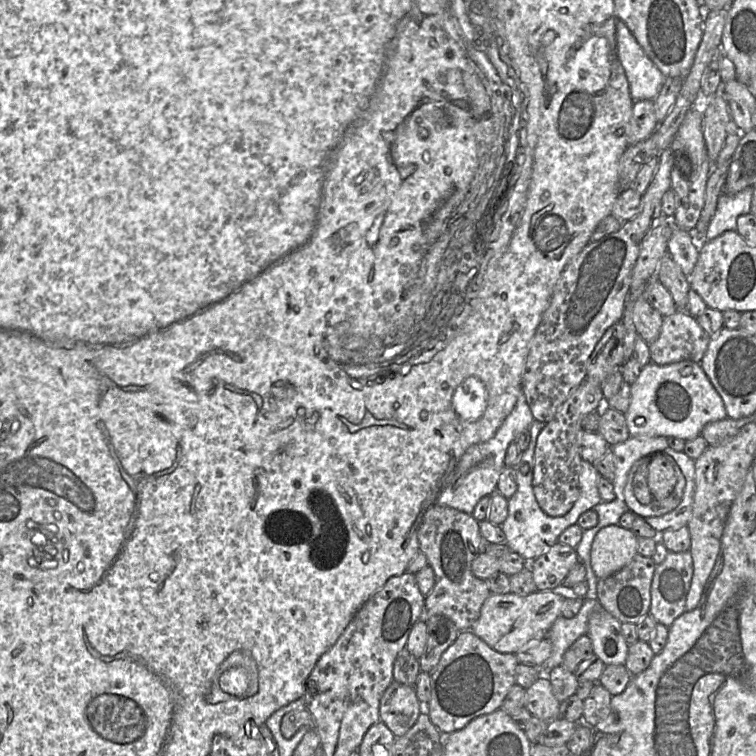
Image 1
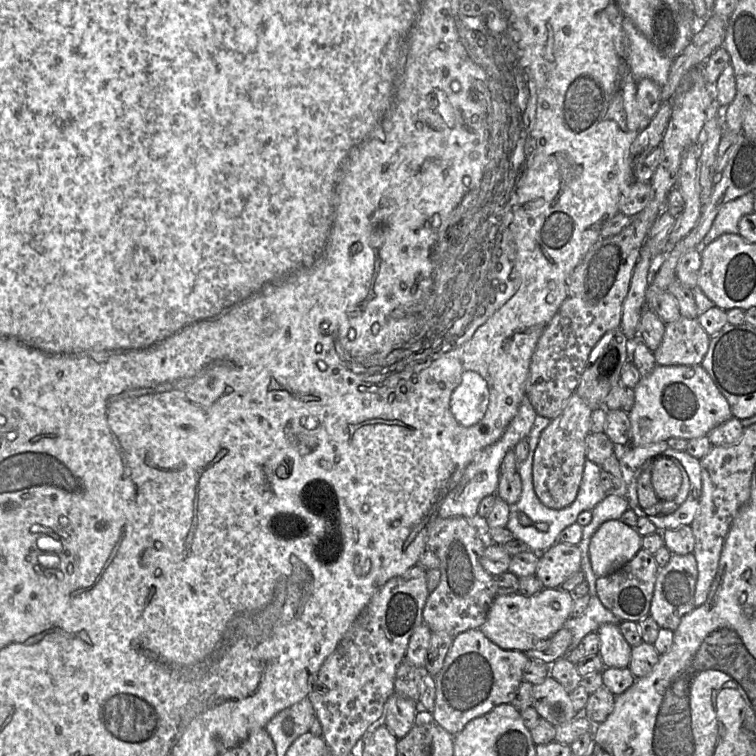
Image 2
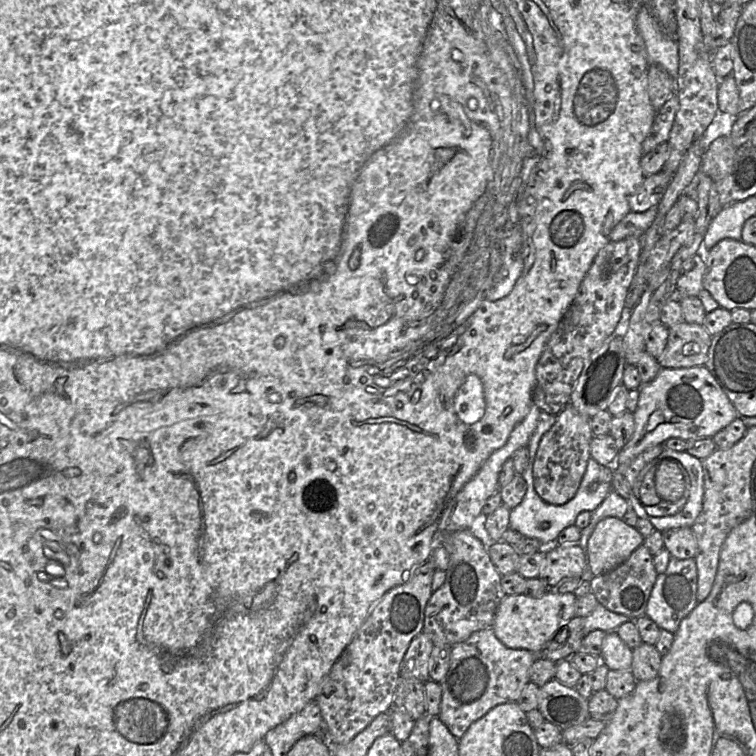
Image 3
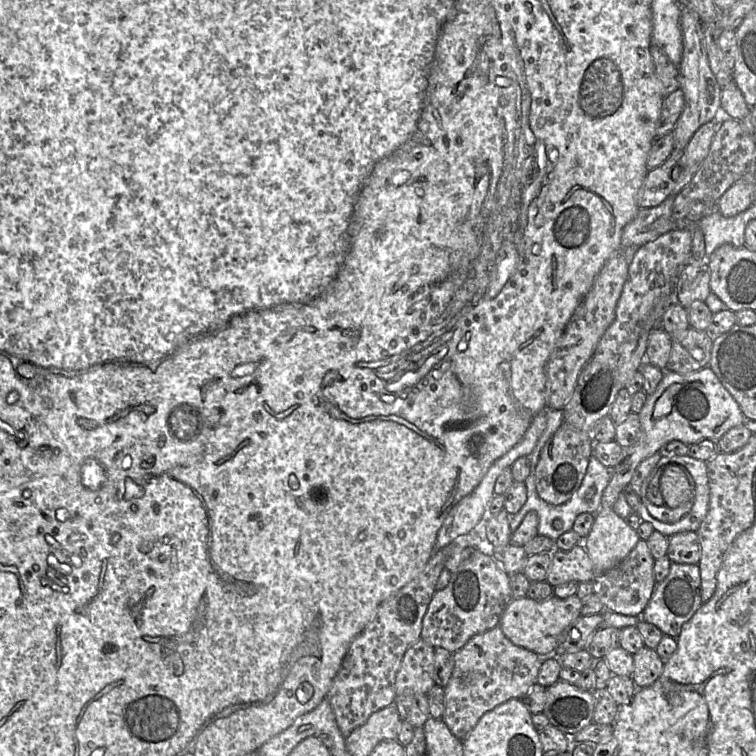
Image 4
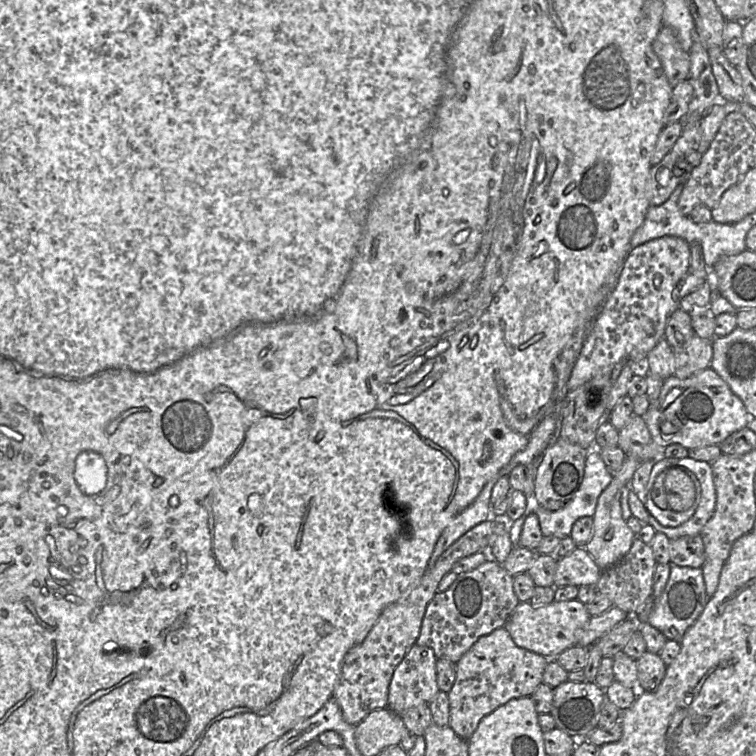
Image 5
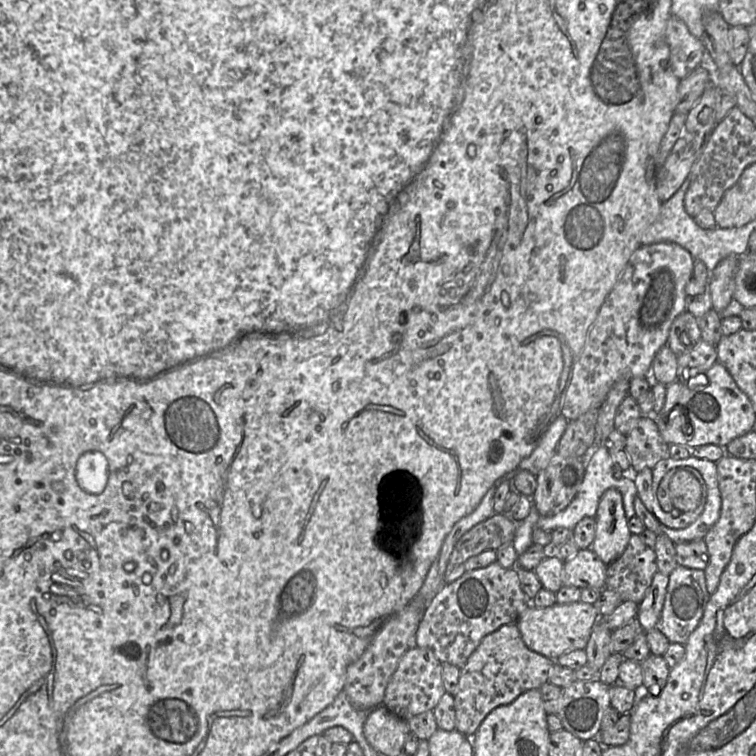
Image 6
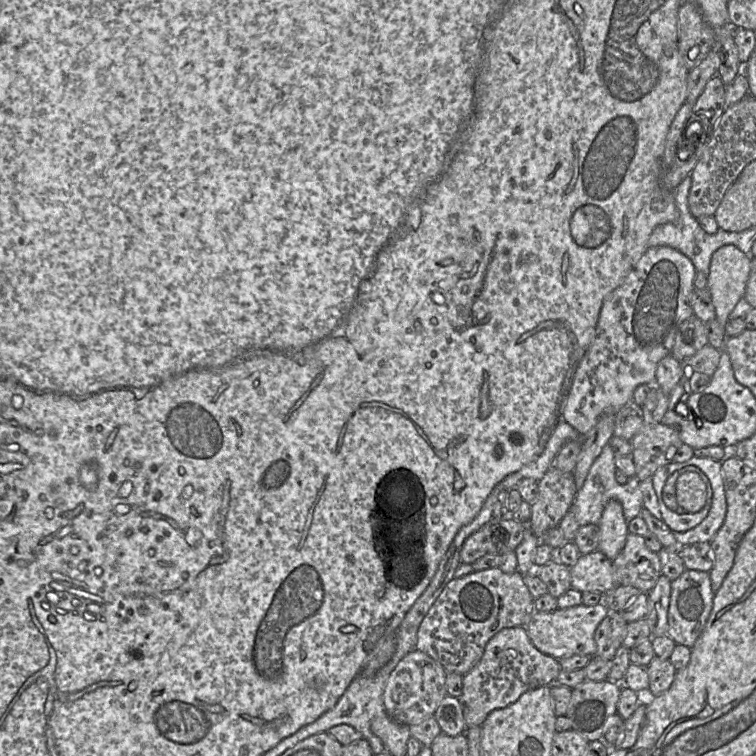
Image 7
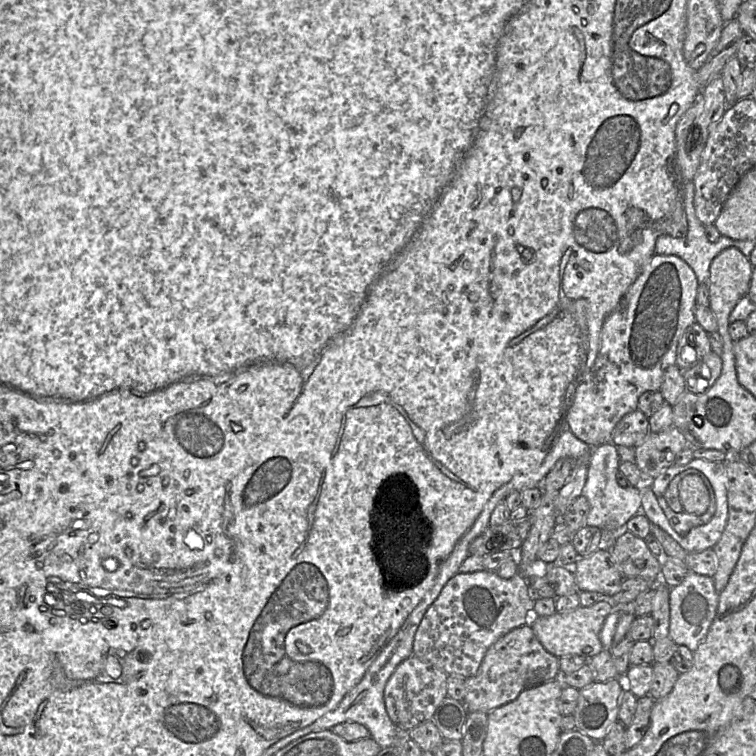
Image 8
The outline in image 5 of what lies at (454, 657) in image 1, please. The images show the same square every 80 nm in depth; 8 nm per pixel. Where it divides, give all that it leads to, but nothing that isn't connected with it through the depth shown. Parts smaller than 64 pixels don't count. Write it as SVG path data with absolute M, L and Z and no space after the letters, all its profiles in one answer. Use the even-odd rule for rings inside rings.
M505 627L481 636L457 662L456 680L448 692L449 726L458 736L469 740L482 718L513 698L530 696L543 683L549 659L519 647Z

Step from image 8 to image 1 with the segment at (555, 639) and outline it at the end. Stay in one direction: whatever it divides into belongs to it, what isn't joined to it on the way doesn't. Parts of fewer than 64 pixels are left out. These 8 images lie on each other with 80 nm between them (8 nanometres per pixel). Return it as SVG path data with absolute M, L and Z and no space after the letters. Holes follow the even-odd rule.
M535 591L520 596L512 592L491 594L483 603L480 617L471 630L491 648L500 653L516 654L530 640L541 640L561 615L564 597L552 591Z

